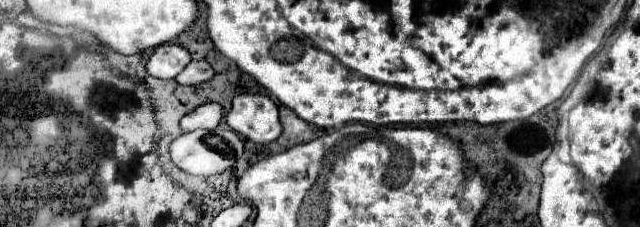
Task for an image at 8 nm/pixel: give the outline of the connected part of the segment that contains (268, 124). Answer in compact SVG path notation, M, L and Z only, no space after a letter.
M241 93L233 99L227 125L253 143L267 145L281 135L277 105L261 93Z

